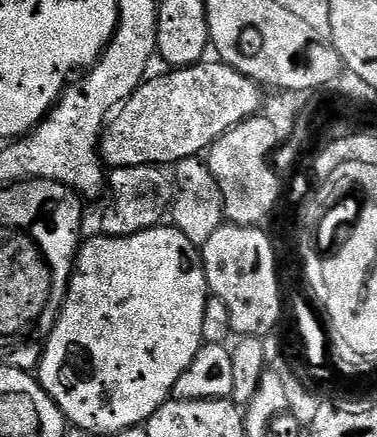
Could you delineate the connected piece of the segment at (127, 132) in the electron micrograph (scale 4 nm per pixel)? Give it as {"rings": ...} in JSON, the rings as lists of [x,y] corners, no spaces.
{"rings":[[[202,59],[196,65],[177,67],[172,71],[165,71],[169,73],[162,77],[150,76],[142,81],[141,86],[129,96],[129,100],[110,116],[101,134],[99,148],[102,162],[113,169],[140,165],[173,167],[178,161],[188,157],[201,157],[227,131],[231,131],[248,117],[258,116],[263,109],[262,86],[220,59],[209,60]]]}

